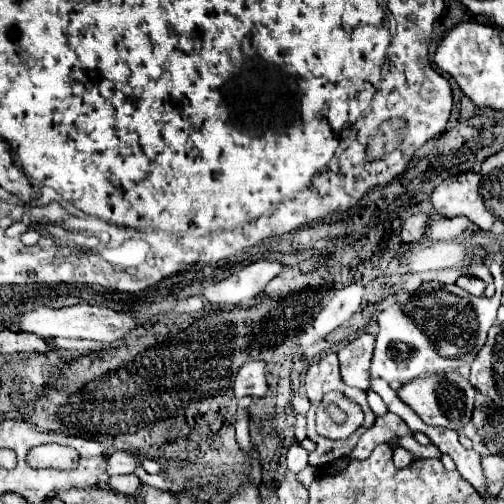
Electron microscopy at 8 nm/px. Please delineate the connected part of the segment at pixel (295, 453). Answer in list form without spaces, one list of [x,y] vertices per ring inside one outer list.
[[[293,444],[293,446],[289,448],[289,452],[287,452],[287,468],[289,468],[293,474],[297,474],[297,472],[305,470],[307,464],[309,464],[309,462],[307,462],[307,450],[303,450],[301,446]]]

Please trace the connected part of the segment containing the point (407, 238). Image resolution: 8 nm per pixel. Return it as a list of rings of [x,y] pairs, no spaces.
[[[413,214],[403,222],[403,230],[401,230],[401,240],[403,242],[417,242],[423,238],[425,228],[429,224],[429,214]]]

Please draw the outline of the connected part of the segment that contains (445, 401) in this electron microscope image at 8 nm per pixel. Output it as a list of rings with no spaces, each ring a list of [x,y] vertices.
[[[457,372],[451,374],[437,374],[429,378],[415,378],[409,384],[397,390],[397,396],[403,404],[407,404],[423,422],[431,426],[443,426],[451,430],[461,430],[465,424],[471,422],[475,410],[475,388],[461,378]]]

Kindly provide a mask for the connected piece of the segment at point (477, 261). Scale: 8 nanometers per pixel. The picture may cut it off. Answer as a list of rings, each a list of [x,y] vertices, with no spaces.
[[[475,250],[473,260],[471,260],[471,264],[469,264],[469,272],[489,284],[489,282],[493,282],[493,276],[491,276],[489,268],[483,264],[483,260],[485,260],[485,252],[483,252],[483,250]]]

